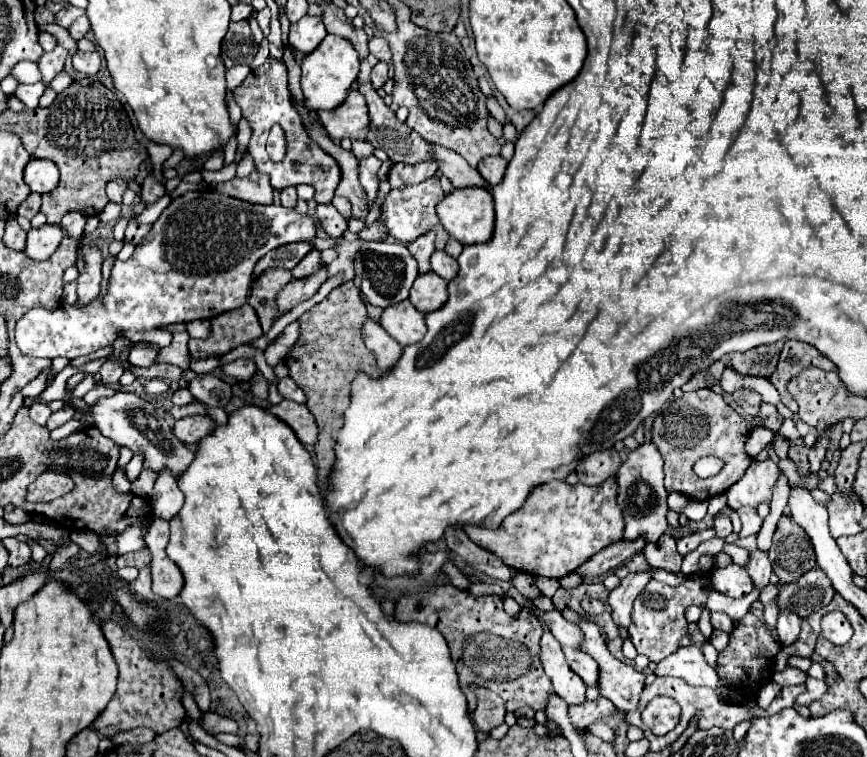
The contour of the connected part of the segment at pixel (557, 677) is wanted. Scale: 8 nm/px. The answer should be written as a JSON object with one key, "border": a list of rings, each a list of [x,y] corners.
{"border":[[[545,631],[541,637],[541,655],[539,657],[541,657],[541,665],[547,673],[547,677],[551,677],[555,693],[561,699],[565,699],[569,705],[583,703],[587,687],[583,685],[583,681],[579,681],[579,677],[575,677],[575,673],[571,673],[571,667],[565,661],[559,641],[555,641],[555,637],[549,631]]]}

